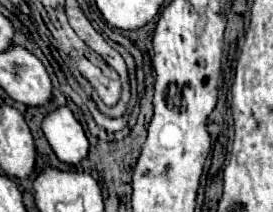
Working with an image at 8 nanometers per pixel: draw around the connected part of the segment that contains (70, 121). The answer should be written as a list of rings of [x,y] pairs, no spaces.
[[[59,107],[43,121],[43,133],[59,157],[69,165],[79,165],[89,153],[89,141],[81,123],[73,117],[69,107]]]

